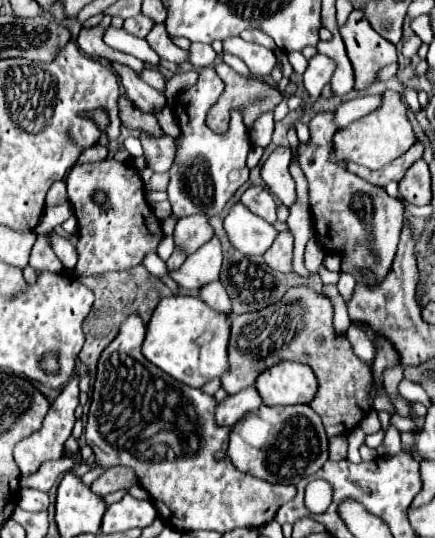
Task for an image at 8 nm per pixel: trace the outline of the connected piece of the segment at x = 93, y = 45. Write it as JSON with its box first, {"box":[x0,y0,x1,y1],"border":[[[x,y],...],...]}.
{"box":[78,17,142,71],"border":[[[104,17],[98,25],[94,25],[90,29],[84,27],[78,35],[80,49],[90,57],[100,57],[100,59],[106,59],[110,63],[122,63],[122,65],[132,67],[134,71],[142,69],[142,63],[138,59],[134,59],[132,55],[126,55],[126,53],[114,51],[112,47],[106,47],[106,43],[102,41],[102,31],[106,31],[106,25],[110,27],[110,17]]]}

